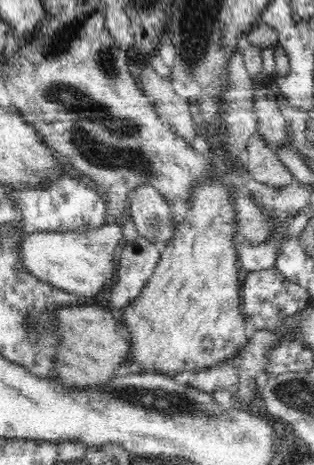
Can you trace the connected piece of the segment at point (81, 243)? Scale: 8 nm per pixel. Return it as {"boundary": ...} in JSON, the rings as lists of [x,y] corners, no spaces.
{"boundary":[[[105,224],[96,229],[78,232],[36,232],[22,235],[20,258],[24,268],[36,278],[71,294],[85,296],[89,300],[106,292],[105,288],[116,279],[116,247],[122,239],[121,224]]]}

